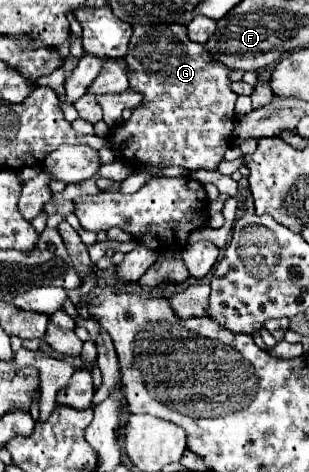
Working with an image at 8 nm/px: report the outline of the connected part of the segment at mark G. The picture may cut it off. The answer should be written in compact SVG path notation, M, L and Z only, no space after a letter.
M146 24L146 26L136 26L134 28L134 34L130 38L130 44L128 44L128 54L122 58L126 68L128 68L128 80L130 80L130 88L134 92L140 92L144 96L142 104L134 108L130 120L118 124L112 132L112 138L110 140L122 140L122 150L118 150L120 158L124 162L128 162L130 166L136 166L136 164L146 164L146 166L156 166L156 168L166 168L166 166L182 166L182 168L188 168L188 170L198 170L198 168L206 168L206 170L218 170L218 164L222 162L224 158L224 152L228 146L232 146L232 130L234 130L234 120L236 120L236 112L234 112L234 104L236 104L236 98L238 94L232 92L230 84L230 74L234 72L232 68L224 66L222 62L218 62L206 48L204 44L198 44L198 42L192 42L188 36L188 30L186 26L180 26L180 24Z

